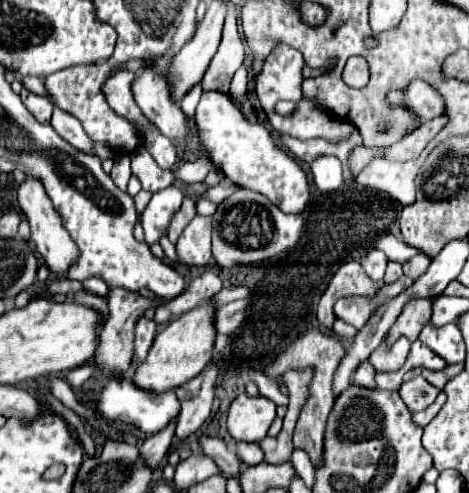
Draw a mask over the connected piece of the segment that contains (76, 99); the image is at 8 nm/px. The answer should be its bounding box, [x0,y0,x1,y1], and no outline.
[44,65,140,155]

